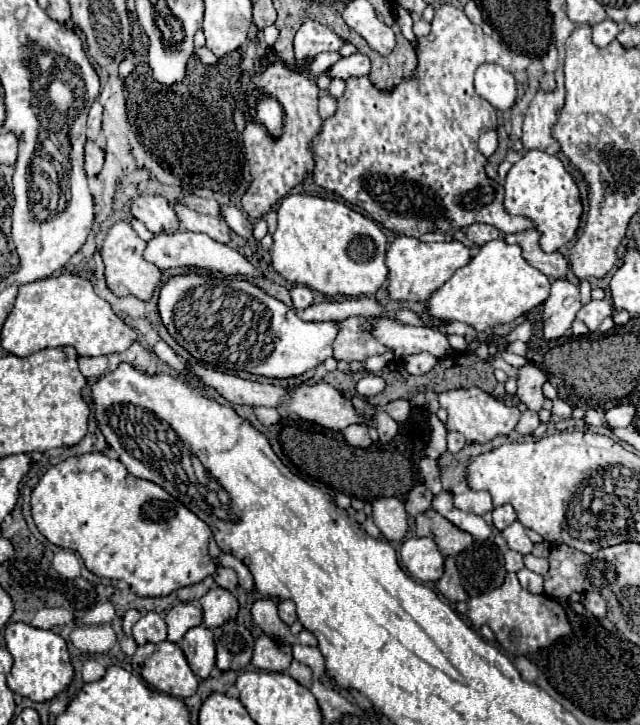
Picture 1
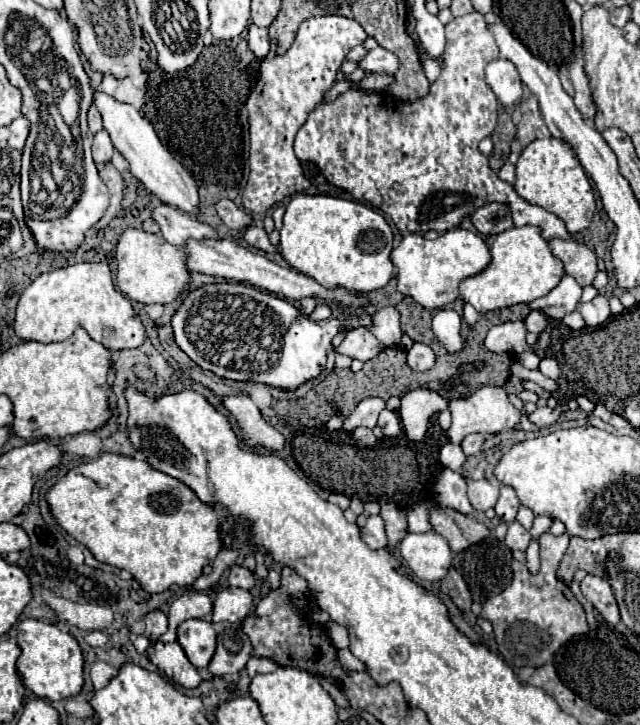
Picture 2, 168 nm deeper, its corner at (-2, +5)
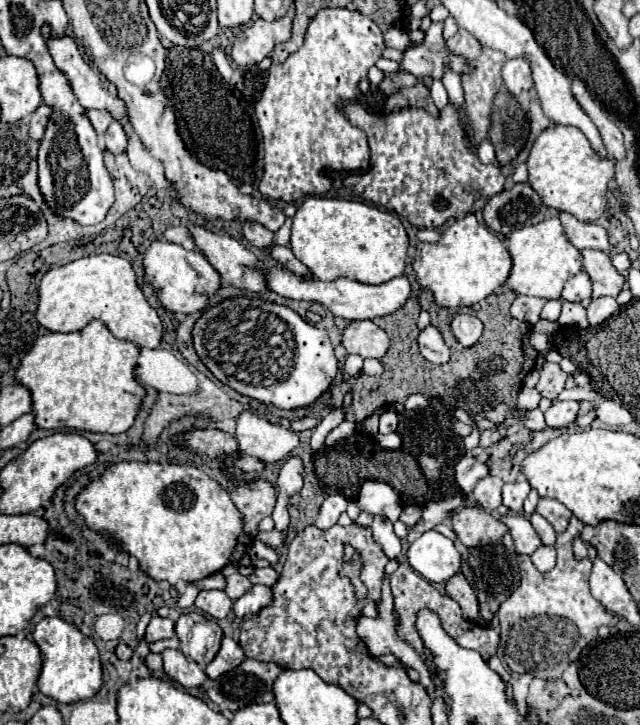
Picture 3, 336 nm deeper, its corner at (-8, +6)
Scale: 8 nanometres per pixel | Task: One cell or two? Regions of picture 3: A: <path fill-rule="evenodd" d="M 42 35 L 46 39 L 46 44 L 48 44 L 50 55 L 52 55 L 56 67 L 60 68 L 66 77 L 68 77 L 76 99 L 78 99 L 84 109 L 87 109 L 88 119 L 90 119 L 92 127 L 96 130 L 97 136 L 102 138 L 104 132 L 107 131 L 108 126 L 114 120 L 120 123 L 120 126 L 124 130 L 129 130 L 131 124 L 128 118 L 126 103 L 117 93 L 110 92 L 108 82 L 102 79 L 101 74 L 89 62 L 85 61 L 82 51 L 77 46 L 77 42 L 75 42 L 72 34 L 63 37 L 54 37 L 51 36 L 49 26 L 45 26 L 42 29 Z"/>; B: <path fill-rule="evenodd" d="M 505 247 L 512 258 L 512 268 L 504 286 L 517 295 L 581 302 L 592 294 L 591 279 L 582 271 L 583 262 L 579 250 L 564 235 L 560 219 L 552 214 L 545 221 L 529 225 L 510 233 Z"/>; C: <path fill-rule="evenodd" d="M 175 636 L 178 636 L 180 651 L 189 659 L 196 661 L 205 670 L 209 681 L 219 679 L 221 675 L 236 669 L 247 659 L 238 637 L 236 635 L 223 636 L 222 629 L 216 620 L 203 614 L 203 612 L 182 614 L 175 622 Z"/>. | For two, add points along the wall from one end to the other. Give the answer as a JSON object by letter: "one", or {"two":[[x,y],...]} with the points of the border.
{"A":{"two":[[87,110],[92,108],[104,109],[115,119]]},"B":{"two":[[581,270],[562,286],[561,299]]},"C":{"two":[[223,636],[219,649],[205,669]]}}

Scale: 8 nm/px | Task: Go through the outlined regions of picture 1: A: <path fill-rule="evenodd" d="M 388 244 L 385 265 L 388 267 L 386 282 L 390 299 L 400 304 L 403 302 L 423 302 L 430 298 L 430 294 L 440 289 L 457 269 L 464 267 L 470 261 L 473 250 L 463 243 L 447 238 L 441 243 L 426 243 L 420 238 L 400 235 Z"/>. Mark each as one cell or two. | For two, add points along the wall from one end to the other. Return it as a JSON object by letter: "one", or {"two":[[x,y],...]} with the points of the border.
{"A":"one"}

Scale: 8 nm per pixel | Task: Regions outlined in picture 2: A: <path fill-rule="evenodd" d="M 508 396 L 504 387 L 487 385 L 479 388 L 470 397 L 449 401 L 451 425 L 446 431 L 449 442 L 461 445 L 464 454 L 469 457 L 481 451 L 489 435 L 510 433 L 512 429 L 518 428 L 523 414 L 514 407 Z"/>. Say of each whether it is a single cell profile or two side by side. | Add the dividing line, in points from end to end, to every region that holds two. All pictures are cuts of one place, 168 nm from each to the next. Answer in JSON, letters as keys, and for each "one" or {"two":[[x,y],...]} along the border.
{"A":{"two":[[487,436],[481,432],[470,433],[461,442],[461,445]]}}

